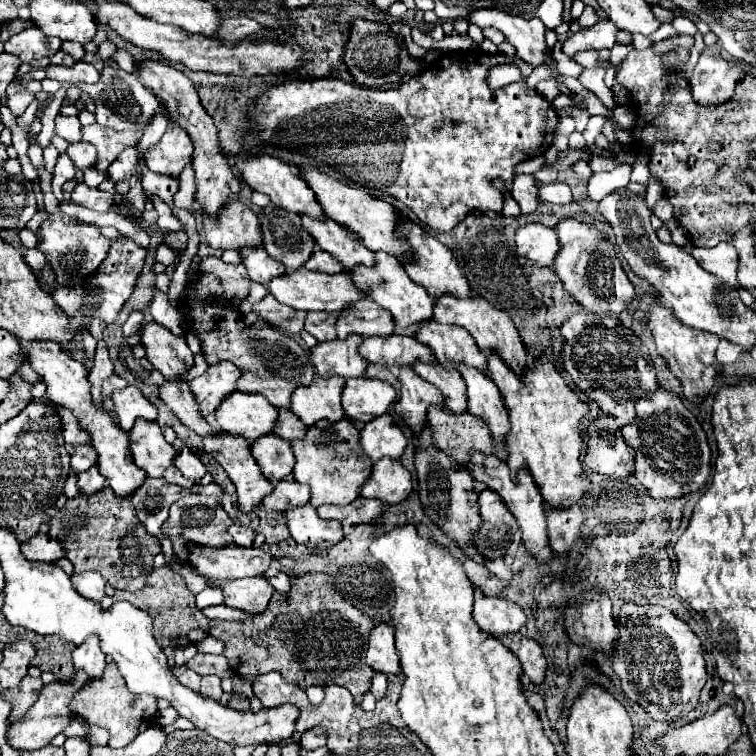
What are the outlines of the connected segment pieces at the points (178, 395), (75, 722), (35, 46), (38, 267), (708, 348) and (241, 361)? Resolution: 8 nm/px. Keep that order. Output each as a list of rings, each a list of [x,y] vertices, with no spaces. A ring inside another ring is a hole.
[[[167,382],[165,386],[161,386],[159,398],[175,412],[175,416],[195,434],[199,434],[201,438],[205,436],[213,436],[217,434],[217,430],[207,422],[207,418],[201,414],[195,396],[189,388],[187,382]]]
[[[71,716],[71,722],[67,724],[67,728],[63,730],[65,736],[79,736],[89,740],[89,726],[85,724],[85,720],[81,720],[79,716]]]
[[[35,26],[25,28],[23,32],[11,36],[5,42],[5,52],[19,56],[21,62],[31,62],[31,60],[39,60],[45,56],[53,56],[59,48],[61,48],[61,40],[45,36]]]
[[[23,247],[24,258],[35,276],[39,279],[43,267],[46,263],[45,255],[37,248]]]
[[[655,300],[651,316],[649,316],[649,330],[655,338],[657,350],[663,356],[663,360],[669,364],[669,370],[673,372],[673,376],[681,382],[683,386],[683,394],[689,402],[697,402],[697,400],[705,400],[709,390],[715,386],[715,378],[717,378],[717,346],[719,346],[719,336],[713,336],[711,332],[701,332],[689,326],[683,326],[675,314],[665,308],[659,300]]]
[[[199,274],[185,294],[189,296],[189,308],[187,302],[183,302],[183,310],[189,316],[189,326],[199,332],[201,350],[205,352],[207,362],[215,364],[217,360],[229,360],[237,364],[241,370],[245,370],[245,376],[241,376],[237,382],[241,392],[261,394],[275,408],[289,408],[293,390],[299,386],[309,386],[315,378],[315,370],[307,352],[293,338],[271,328],[263,320],[247,328],[237,308],[219,302],[221,294],[223,288],[219,278],[211,274]]]

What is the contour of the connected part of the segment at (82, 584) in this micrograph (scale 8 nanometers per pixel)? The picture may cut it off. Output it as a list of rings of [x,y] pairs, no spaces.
[[[89,570],[81,574],[73,574],[71,584],[83,598],[99,602],[105,596],[105,578],[99,572]]]

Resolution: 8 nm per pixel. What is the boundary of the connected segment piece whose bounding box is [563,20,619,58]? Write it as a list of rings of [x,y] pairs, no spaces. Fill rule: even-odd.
[[[599,20],[595,26],[587,28],[587,30],[579,30],[573,36],[569,36],[563,42],[563,54],[567,56],[575,56],[577,52],[585,52],[585,50],[611,50],[615,44],[615,34],[619,32],[619,28],[613,28],[611,20]]]

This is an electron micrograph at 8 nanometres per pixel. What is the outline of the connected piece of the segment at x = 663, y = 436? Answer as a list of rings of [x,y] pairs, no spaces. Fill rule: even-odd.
[[[657,388],[649,398],[641,398],[635,422],[621,432],[625,444],[637,452],[635,478],[645,486],[649,496],[673,500],[705,488],[711,474],[711,448],[699,420],[675,394]]]

